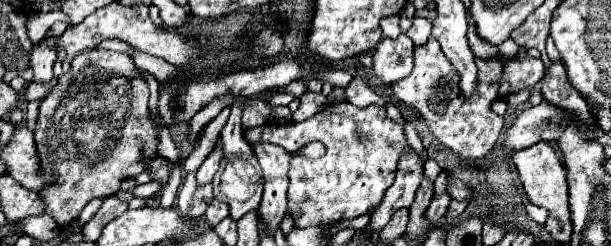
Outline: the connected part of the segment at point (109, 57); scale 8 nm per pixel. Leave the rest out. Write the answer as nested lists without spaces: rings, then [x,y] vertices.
[[[93,48],[77,54],[71,62],[71,70],[63,74],[51,88],[45,100],[41,100],[39,120],[35,128],[35,142],[41,166],[45,174],[53,174],[57,182],[45,192],[47,214],[51,214],[59,226],[67,226],[79,218],[79,212],[91,198],[113,196],[119,184],[127,176],[137,176],[145,170],[141,162],[143,156],[153,156],[157,152],[157,130],[155,122],[149,122],[149,86],[145,78],[137,72],[135,62],[129,54]]]

